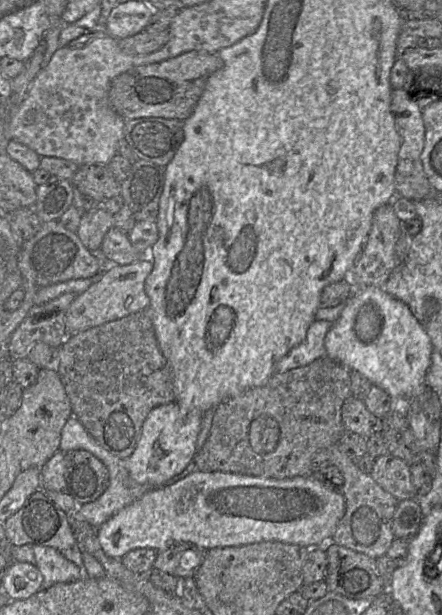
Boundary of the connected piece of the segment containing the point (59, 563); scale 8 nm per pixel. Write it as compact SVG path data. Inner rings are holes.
M33 545L32 548L34 565L42 575L40 590L47 589L56 583L69 583L86 577L84 567L79 568L56 549L41 545Z

